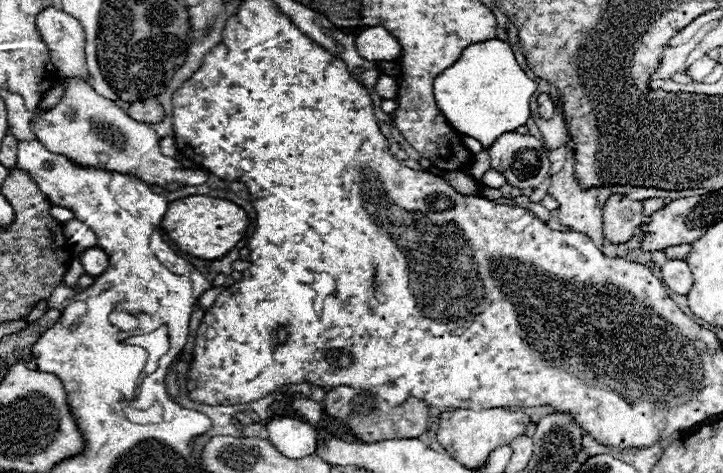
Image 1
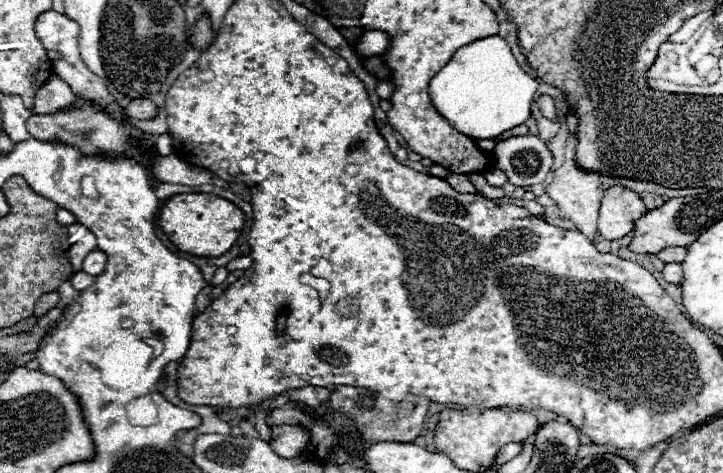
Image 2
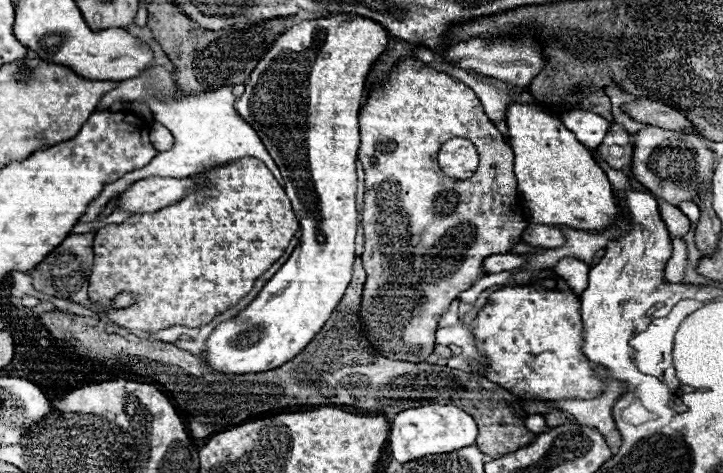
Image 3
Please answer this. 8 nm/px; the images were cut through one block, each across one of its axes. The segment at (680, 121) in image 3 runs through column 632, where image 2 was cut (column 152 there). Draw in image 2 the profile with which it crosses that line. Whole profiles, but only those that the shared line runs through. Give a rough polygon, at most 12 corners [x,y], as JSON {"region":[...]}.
{"region":[[132,100],[124,114],[134,120],[152,120],[158,108],[152,100]]}

